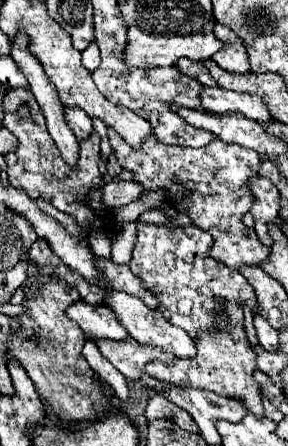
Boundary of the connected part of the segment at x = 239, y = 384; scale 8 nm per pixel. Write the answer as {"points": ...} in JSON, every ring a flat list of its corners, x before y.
{"points":[[227,302,227,316,231,318,231,330,219,332,219,334,201,334,197,344,197,356,187,360,175,360,171,364,165,362,149,362,145,366,145,372,165,384,181,384,187,388,199,388,199,390,211,390,225,398,241,400,249,414,263,418,263,402,261,402,261,390,259,384,253,378,253,372,257,368,257,354,253,352,251,342,247,340,245,328,243,328,243,310,235,306,233,302]]}

